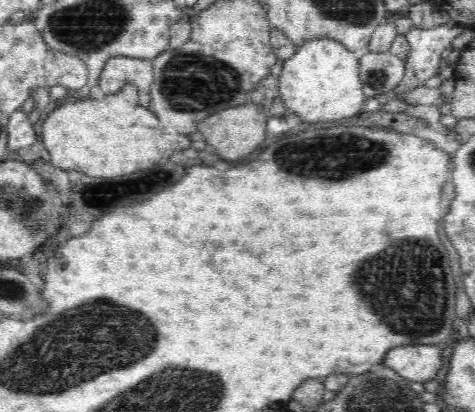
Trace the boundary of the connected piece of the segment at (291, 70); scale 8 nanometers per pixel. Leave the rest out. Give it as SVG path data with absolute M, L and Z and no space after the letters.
M314 38L302 42L287 60L282 61L283 68L278 76L285 106L308 123L355 117L367 100L359 76L359 58L359 53L346 49L334 39Z

